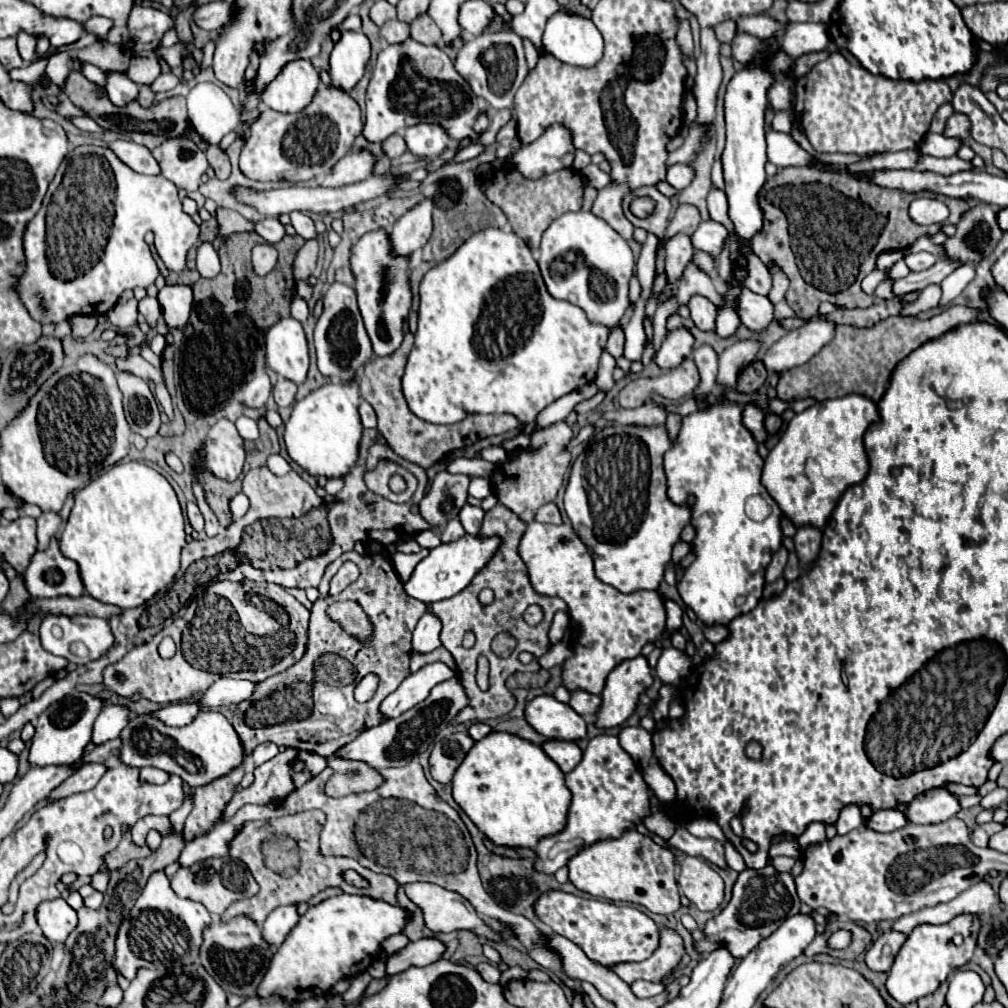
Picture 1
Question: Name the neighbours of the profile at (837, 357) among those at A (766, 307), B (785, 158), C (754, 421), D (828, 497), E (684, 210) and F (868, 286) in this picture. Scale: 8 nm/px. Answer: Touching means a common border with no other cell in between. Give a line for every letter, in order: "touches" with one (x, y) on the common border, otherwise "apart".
A: apart
B: apart
C: apart
D: touches (847, 395)
E: apart
F: apart

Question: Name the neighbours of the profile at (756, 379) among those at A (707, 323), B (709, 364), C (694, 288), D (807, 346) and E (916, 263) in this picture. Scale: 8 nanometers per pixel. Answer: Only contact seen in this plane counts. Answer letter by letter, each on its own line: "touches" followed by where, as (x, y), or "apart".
A: apart
B: apart
C: apart
D: touches (764, 365)
E: apart

